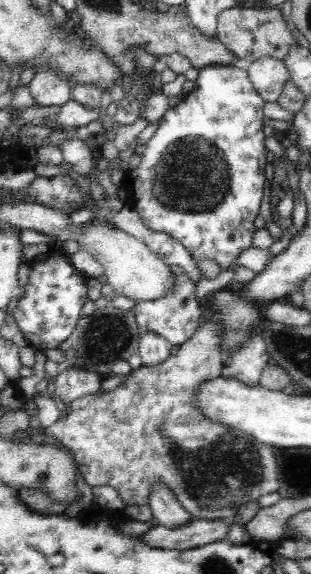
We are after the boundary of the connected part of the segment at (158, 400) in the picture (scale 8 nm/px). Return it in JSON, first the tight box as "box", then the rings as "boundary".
{"box":[39,317,279,518],"boundary":[[[203,317],[194,335],[179,345],[175,356],[169,355],[165,362],[152,367],[135,369],[125,383],[110,392],[88,394],[73,400],[53,426],[41,428],[39,432],[59,440],[73,454],[85,483],[93,488],[110,486],[119,495],[125,508],[149,506],[151,488],[161,482],[192,518],[231,518],[243,504],[257,501],[265,494],[278,492],[279,482],[273,447],[261,444],[241,430],[229,430],[219,423],[213,423],[195,409],[191,399],[195,386],[203,380],[221,376],[222,368],[219,329],[211,317]]]}

